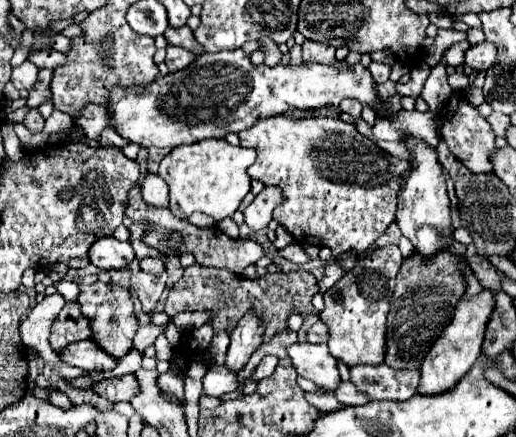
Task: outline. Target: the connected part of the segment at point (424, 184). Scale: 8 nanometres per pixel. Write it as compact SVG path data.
M405 139L409 149L413 151L411 157L411 171L405 175L405 183L399 191L399 205L397 205L397 225L401 233L413 243L413 253L419 253L423 259L431 259L443 249L449 249L453 243L453 225L451 225L451 209L449 197L445 187L445 177L441 171L441 163L437 159L437 151L427 147L419 139Z

